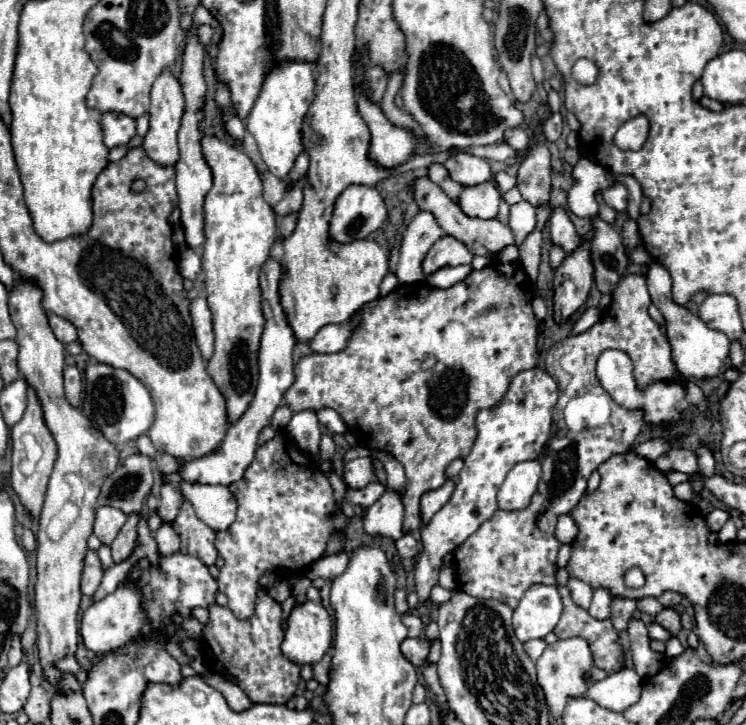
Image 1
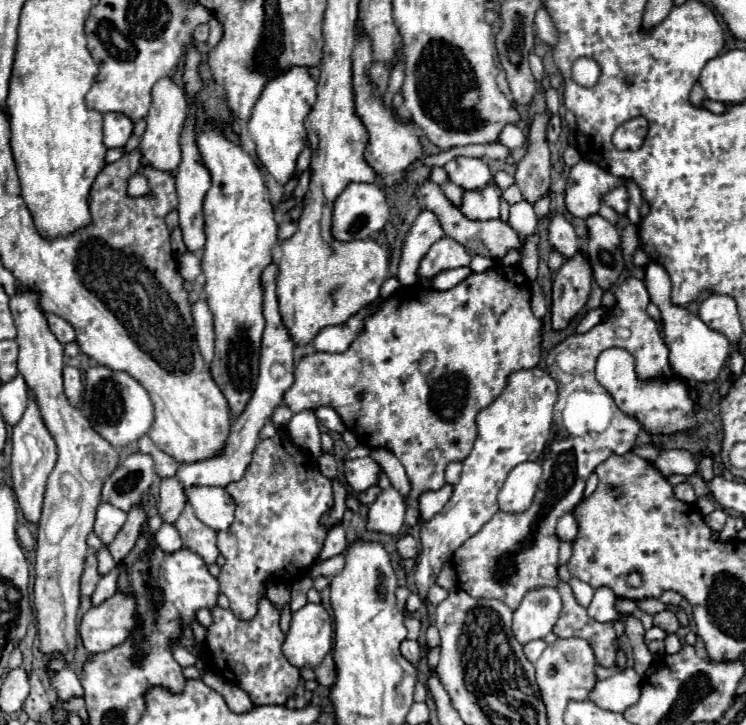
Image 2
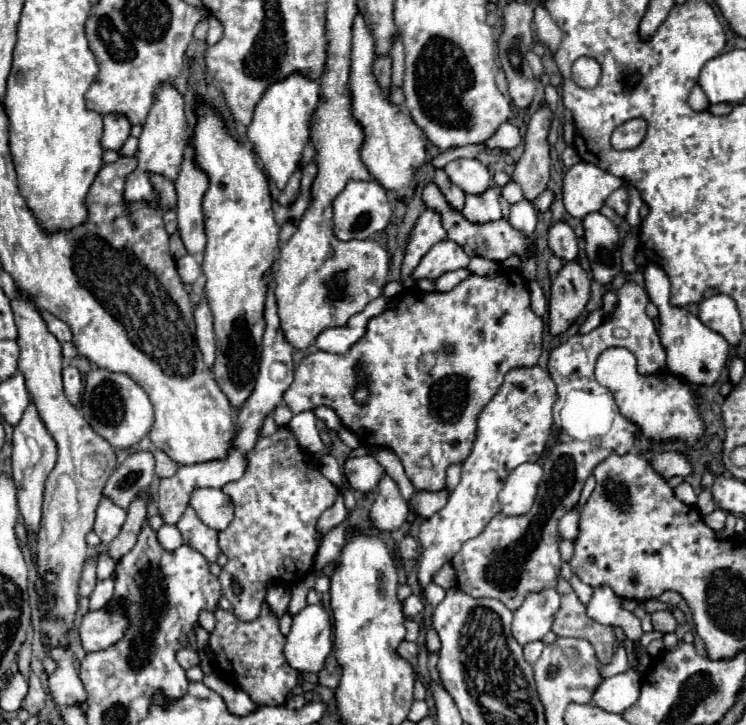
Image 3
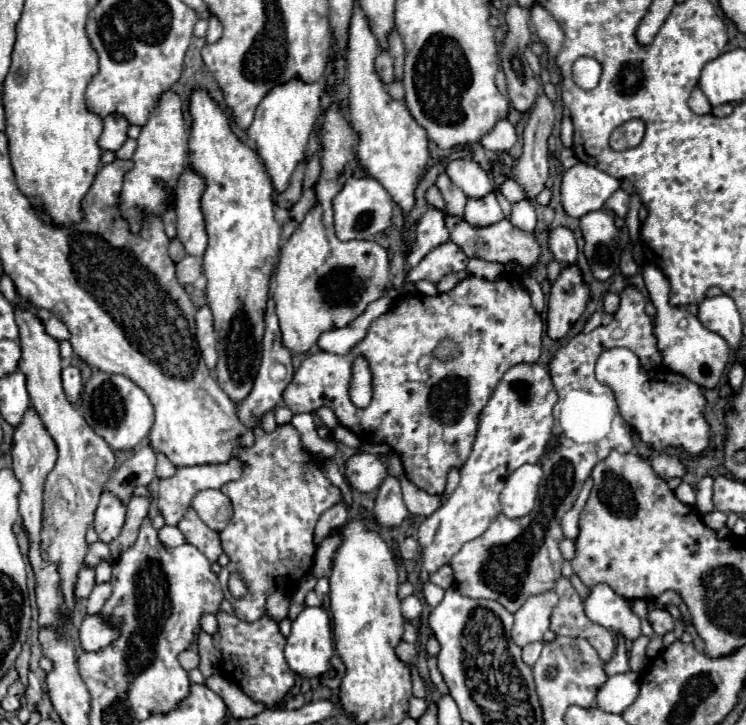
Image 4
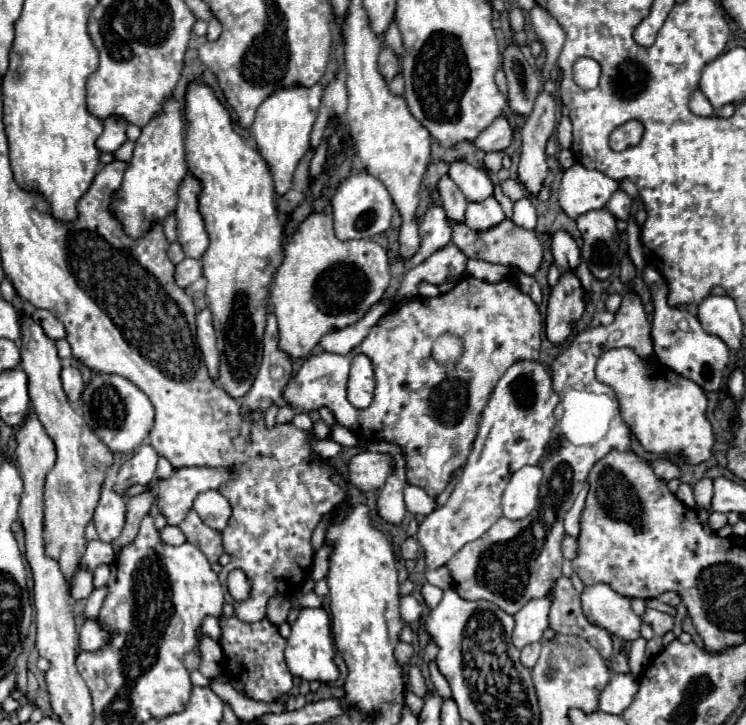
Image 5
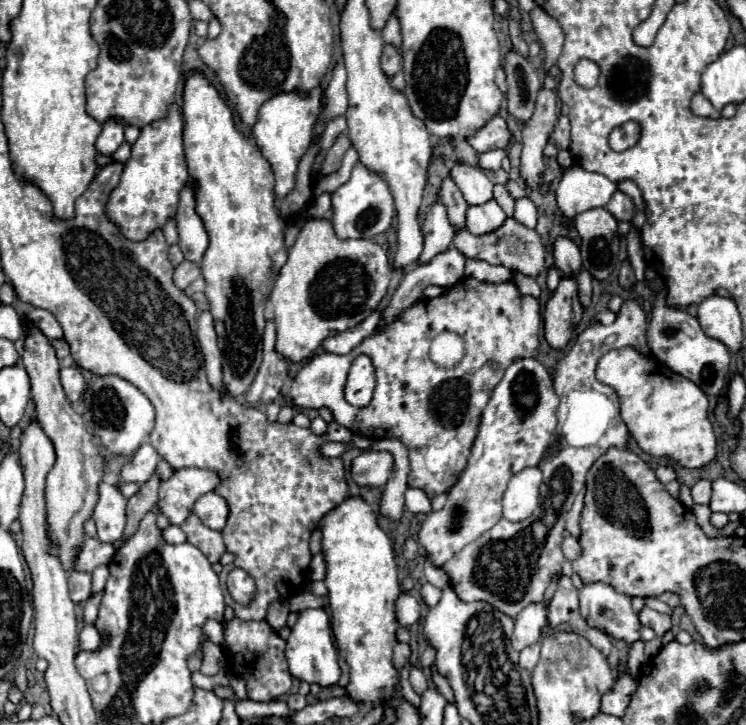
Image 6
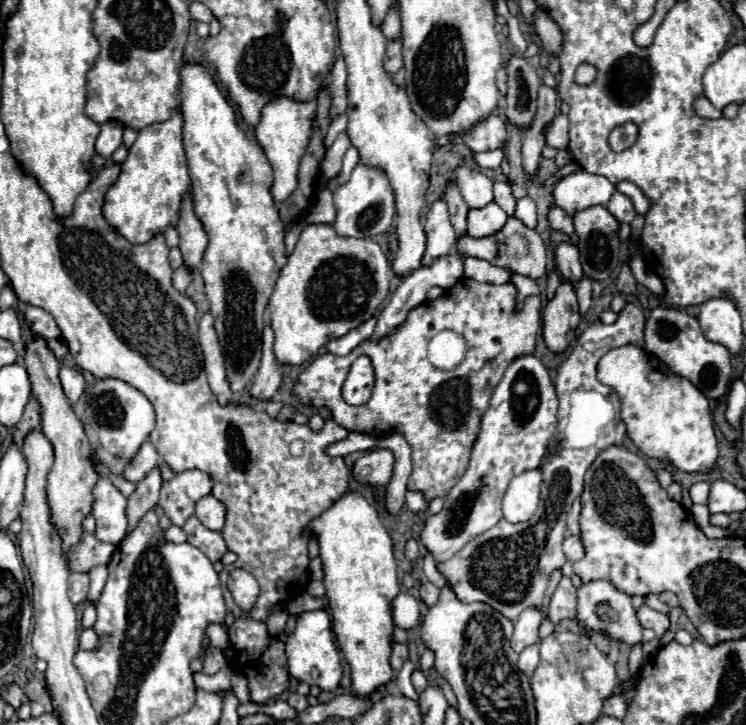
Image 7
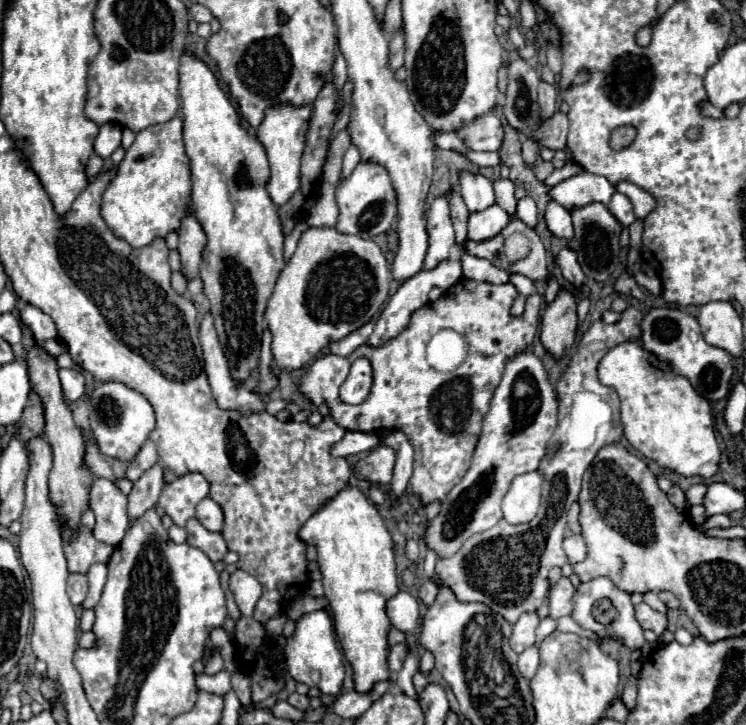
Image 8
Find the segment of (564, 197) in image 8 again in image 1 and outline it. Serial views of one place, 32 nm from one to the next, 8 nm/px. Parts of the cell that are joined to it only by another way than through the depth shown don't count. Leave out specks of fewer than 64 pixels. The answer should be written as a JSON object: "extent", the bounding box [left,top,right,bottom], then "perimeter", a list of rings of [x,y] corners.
{"extent":[568,158,614,216],"perimeter":[[[580,158],[574,166],[574,186],[568,192],[568,206],[576,216],[598,216],[596,192],[610,186],[614,180],[606,178],[604,168],[590,158]]]}

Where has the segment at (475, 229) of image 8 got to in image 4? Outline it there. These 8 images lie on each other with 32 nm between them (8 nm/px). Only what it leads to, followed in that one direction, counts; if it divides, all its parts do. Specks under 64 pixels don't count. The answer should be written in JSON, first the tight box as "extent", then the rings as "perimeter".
{"extent":[464,188,504,226],"perimeter":[[[498,188],[488,192],[488,196],[482,196],[480,200],[468,198],[466,210],[464,210],[464,220],[472,226],[488,226],[488,224],[502,220],[504,214],[496,200],[496,192],[498,192]]]}

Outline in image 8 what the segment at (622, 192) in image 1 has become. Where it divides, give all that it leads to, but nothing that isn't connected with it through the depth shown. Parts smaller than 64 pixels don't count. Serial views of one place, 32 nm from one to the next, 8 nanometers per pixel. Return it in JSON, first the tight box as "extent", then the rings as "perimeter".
{"extent":[608,192,634,226],"perimeter":[[[616,192],[614,196],[612,196],[612,200],[610,200],[610,204],[608,204],[608,210],[616,216],[616,220],[620,220],[620,224],[624,224],[624,226],[630,226],[632,222],[634,222],[634,210],[632,210],[632,202],[624,196],[624,194],[620,194],[620,192]]]}

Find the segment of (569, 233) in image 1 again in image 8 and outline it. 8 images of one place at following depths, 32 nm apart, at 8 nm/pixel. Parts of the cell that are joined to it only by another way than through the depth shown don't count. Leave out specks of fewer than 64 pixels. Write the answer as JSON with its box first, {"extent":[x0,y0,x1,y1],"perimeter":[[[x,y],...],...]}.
{"extent":[558,246,588,286],"perimeter":[[[564,246],[564,248],[558,252],[558,266],[560,266],[560,270],[562,270],[562,276],[564,276],[572,286],[580,286],[580,284],[588,282],[586,276],[584,276],[584,272],[582,272],[582,268],[580,268],[580,264],[578,264],[578,260],[576,260],[576,252],[572,252],[572,248]]]}

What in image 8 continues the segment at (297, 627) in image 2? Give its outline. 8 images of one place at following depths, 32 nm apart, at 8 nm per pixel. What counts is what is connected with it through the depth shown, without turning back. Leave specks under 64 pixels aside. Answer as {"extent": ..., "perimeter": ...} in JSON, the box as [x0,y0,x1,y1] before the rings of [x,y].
{"extent":[284,610,344,694],"perimeter":[[[324,610],[308,612],[296,622],[296,632],[286,640],[284,648],[288,672],[296,682],[304,682],[308,686],[318,686],[324,694],[338,694],[344,680],[344,664],[342,652],[334,638],[332,620]]]}

